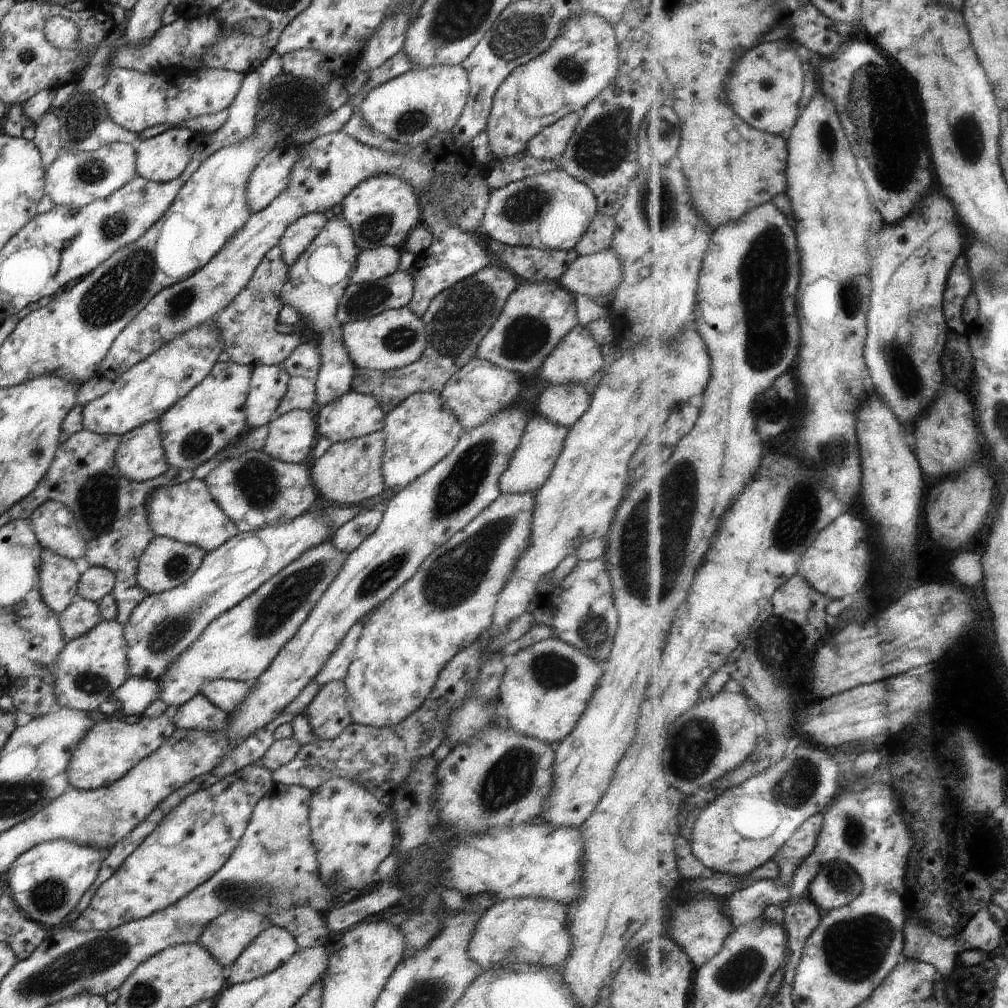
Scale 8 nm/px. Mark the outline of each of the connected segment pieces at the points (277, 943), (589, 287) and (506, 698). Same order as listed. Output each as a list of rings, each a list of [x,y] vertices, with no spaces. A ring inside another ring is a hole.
[[[272,925],[259,934],[227,969],[228,984],[251,981],[280,968],[299,951],[285,928]]]
[[[611,248],[579,257],[564,271],[558,283],[572,294],[606,297],[623,281],[621,262]]]
[[[554,636],[527,646],[505,661],[505,673],[499,688],[499,700],[502,704],[503,714],[507,716],[510,726],[516,732],[552,746],[556,746],[572,732],[582,713],[586,710],[586,705],[592,698],[599,678],[604,676],[605,668],[605,665],[600,664],[594,657]]]

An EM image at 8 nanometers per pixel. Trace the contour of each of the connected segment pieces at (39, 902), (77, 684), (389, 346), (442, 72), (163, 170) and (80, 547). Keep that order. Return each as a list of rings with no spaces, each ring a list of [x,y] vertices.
[[[69,840],[46,841],[33,846],[30,850],[24,851],[18,856],[4,874],[4,879],[8,888],[12,891],[11,895],[14,902],[30,920],[44,926],[63,926],[66,916],[76,908],[82,895],[94,884],[106,854],[108,854],[108,849],[100,849],[96,846],[80,846]]]
[[[116,620],[101,621],[88,634],[66,642],[55,664],[53,684],[56,703],[82,712],[96,710],[128,680],[129,662],[123,626]]]
[[[408,307],[388,309],[376,316],[341,325],[343,345],[349,359],[358,369],[393,371],[420,360],[427,338],[424,321]]]
[[[460,65],[412,68],[373,88],[363,99],[358,113],[372,130],[385,134],[390,140],[407,146],[417,145],[456,126],[469,90],[467,70]]]
[[[178,126],[137,142],[137,176],[163,183],[178,178],[186,170],[196,145],[196,133]]]
[[[52,500],[42,503],[28,519],[42,549],[52,551],[56,555],[70,560],[78,560],[78,558],[85,556],[87,542],[78,530],[72,511],[61,502]]]

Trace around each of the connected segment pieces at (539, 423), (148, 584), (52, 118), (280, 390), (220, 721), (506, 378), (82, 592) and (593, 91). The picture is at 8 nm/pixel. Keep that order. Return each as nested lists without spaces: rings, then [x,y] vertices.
[[[542,414],[534,415],[525,426],[519,447],[514,451],[508,468],[500,475],[499,489],[508,494],[536,494],[548,480],[556,459],[560,456],[567,428],[553,423]]]
[[[154,537],[139,558],[137,583],[148,595],[158,594],[186,582],[200,568],[206,551],[170,537]]]
[[[49,110],[34,126],[32,144],[39,150],[45,170],[61,156],[62,126],[55,111]]]
[[[280,365],[253,367],[246,401],[247,423],[252,428],[268,425],[287,391],[290,376]]]
[[[198,693],[186,704],[179,706],[172,722],[180,728],[201,731],[221,731],[227,729],[229,716],[221,708],[212,704],[204,695]]]
[[[473,358],[450,377],[440,396],[463,428],[471,429],[516,402],[514,398],[520,392],[519,378],[515,372],[503,369],[487,360]]]
[[[90,567],[78,581],[78,597],[97,603],[116,588],[116,574],[106,567]]]
[[[580,13],[580,20],[584,26],[582,40],[572,42],[556,37],[542,54],[516,67],[495,92],[484,131],[489,151],[498,161],[524,155],[527,144],[541,130],[566,115],[581,112],[592,99],[615,82],[619,54],[612,24],[596,13]]]

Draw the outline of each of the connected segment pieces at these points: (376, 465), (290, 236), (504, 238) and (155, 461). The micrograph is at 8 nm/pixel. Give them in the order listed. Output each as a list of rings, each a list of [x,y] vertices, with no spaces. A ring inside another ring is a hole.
[[[376,431],[363,437],[332,443],[324,455],[316,459],[312,466],[311,475],[317,492],[330,502],[356,505],[363,504],[368,499],[386,492],[388,487],[380,473],[384,438],[384,431]],[[362,460],[368,462],[368,471],[358,474],[356,464]]]
[[[324,213],[301,216],[285,230],[279,242],[285,263],[290,266],[303,254],[308,245],[321,233],[327,218]]]
[[[556,169],[492,190],[482,217],[481,232],[507,247],[532,247],[546,251],[548,246],[540,238],[542,220],[560,220],[562,216],[576,216],[576,240],[580,240],[596,213],[597,200],[592,190],[566,171]]]
[[[158,422],[139,426],[120,437],[114,464],[130,482],[143,483],[170,468],[165,459]]]

